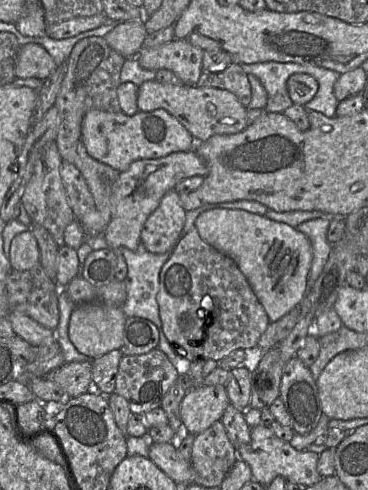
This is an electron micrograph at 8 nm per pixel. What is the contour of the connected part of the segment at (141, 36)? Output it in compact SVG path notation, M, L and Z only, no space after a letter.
M130 20L116 25L103 38L107 44L125 58L136 58L148 33L145 20Z

